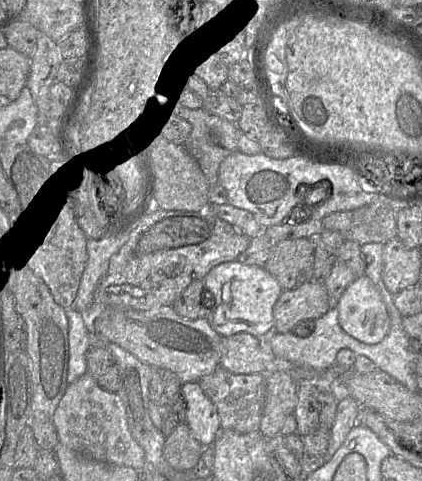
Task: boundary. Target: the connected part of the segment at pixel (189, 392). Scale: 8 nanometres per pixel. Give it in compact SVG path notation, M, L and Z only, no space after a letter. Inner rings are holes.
M198 382L183 383L181 391L187 400L186 424L203 447L212 446L221 431L216 406Z

